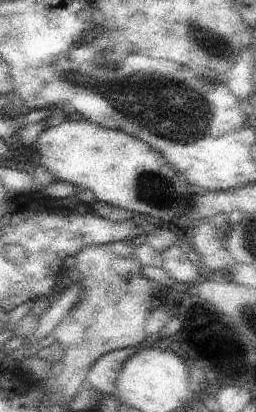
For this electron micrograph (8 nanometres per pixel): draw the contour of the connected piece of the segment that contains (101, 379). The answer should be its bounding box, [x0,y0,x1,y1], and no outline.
[87,347,140,395]

